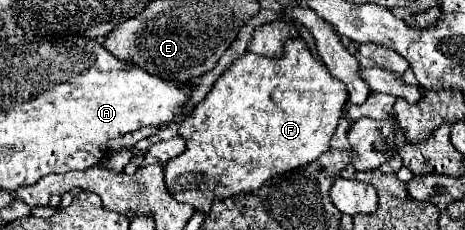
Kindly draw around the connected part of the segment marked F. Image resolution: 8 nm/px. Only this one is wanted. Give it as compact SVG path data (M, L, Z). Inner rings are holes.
M294 38L290 42L286 42L284 46L284 56L274 60L274 58L264 58L264 56L258 56L258 54L252 54L252 52L246 52L242 58L236 58L232 62L232 66L216 80L216 84L212 86L212 90L206 94L206 98L194 108L194 112L190 116L184 118L184 122L180 124L180 136L186 140L186 152L172 158L170 162L166 162L164 166L164 182L166 182L166 188L168 192L178 200L178 202L186 202L190 206L194 206L196 210L200 212L210 212L210 204L214 198L226 198L226 196L238 196L238 194L248 194L248 192L258 192L258 188L274 178L276 174L286 174L286 172L292 172L300 166L306 166L310 162L314 162L316 158L320 158L322 154L326 154L330 150L330 138L336 130L336 124L342 116L342 106L344 102L348 100L348 94L346 94L346 86L342 86L340 80L336 80L334 76L328 74L326 66L322 66L318 60L312 58L308 46L304 44L302 38Z

